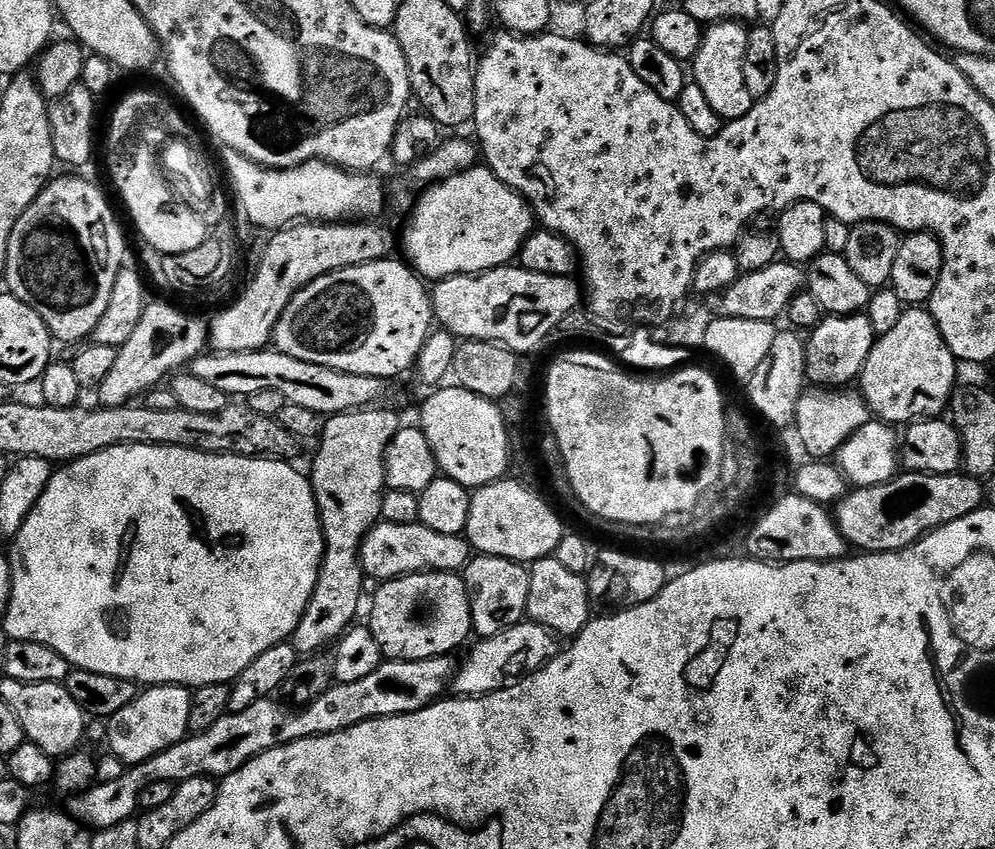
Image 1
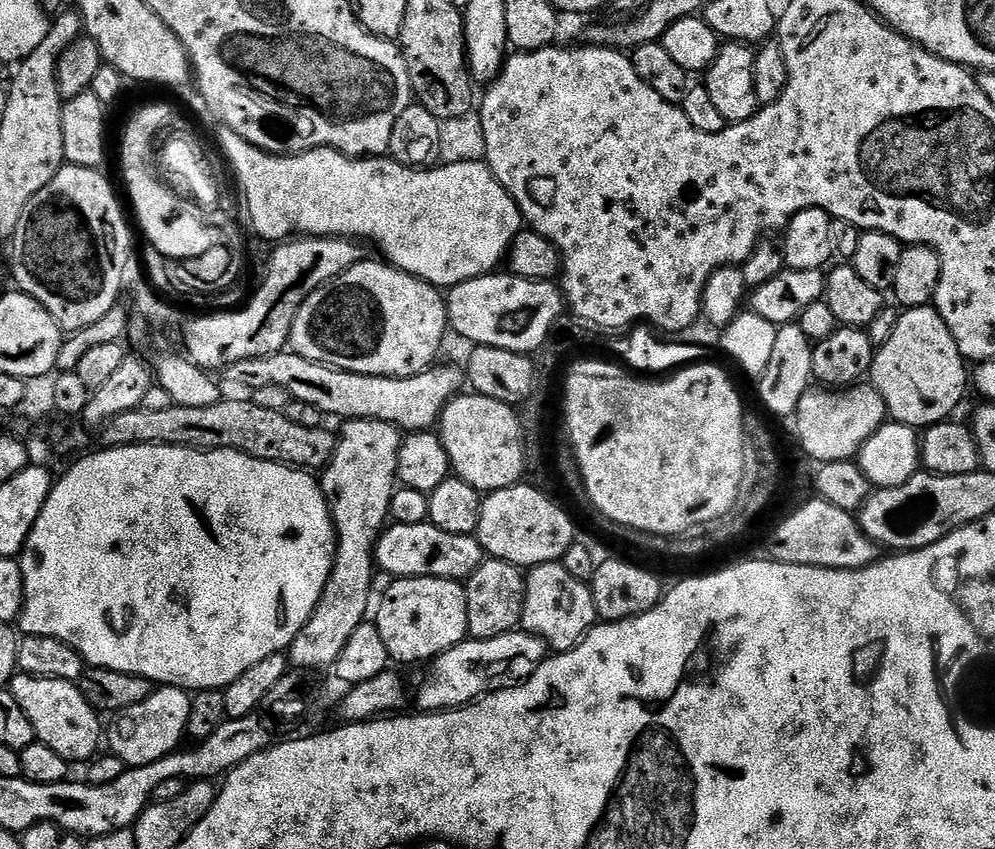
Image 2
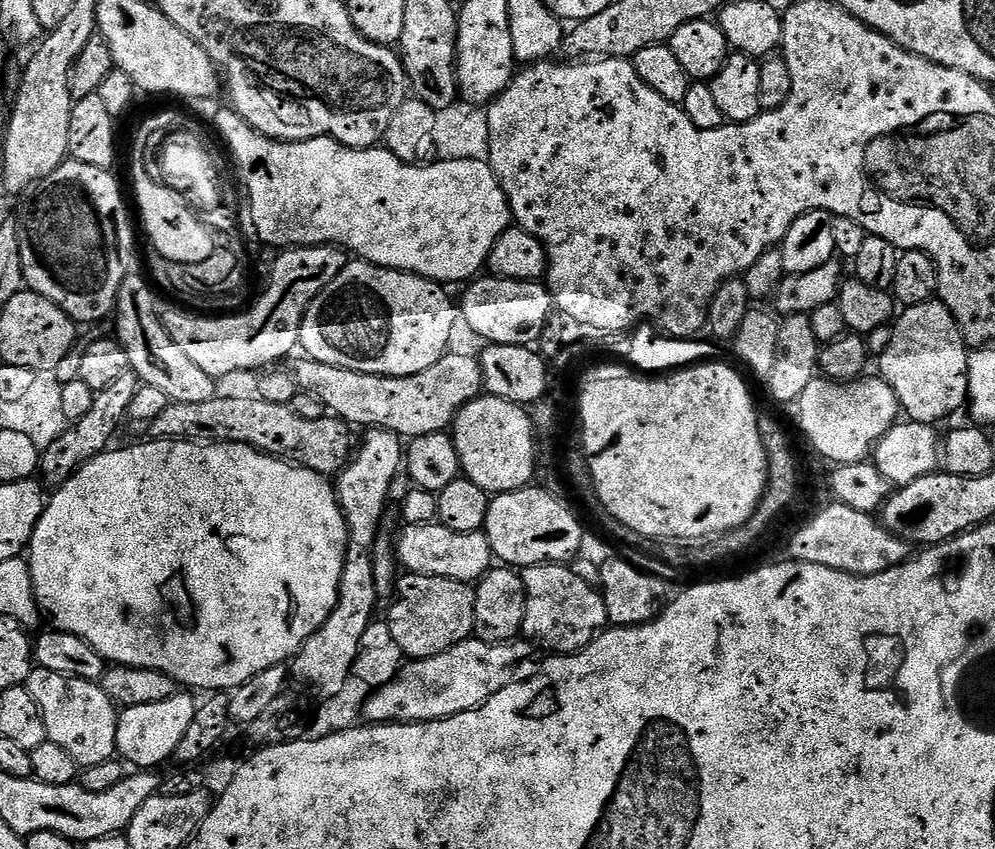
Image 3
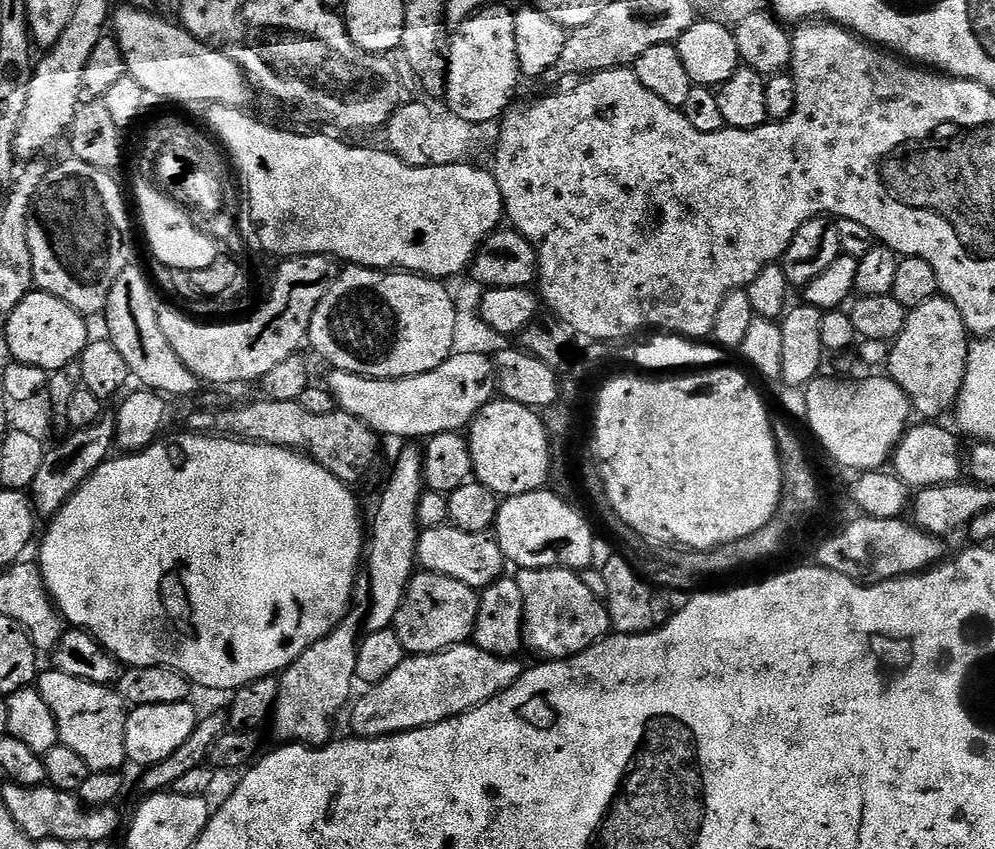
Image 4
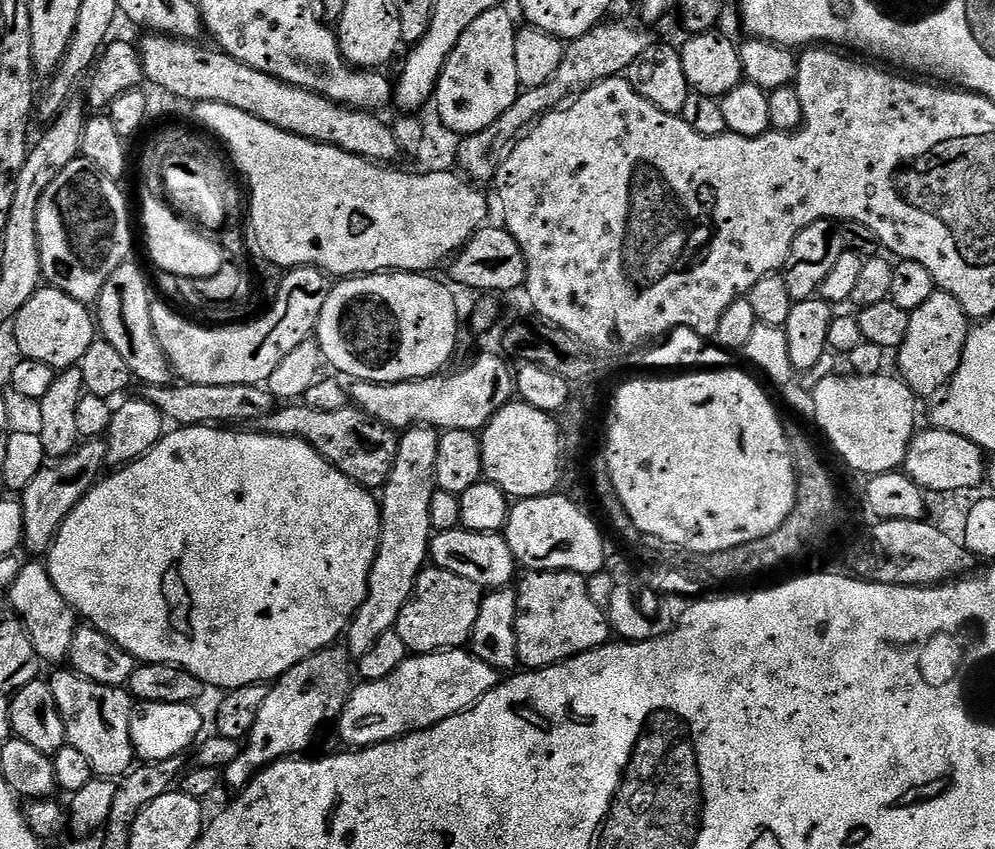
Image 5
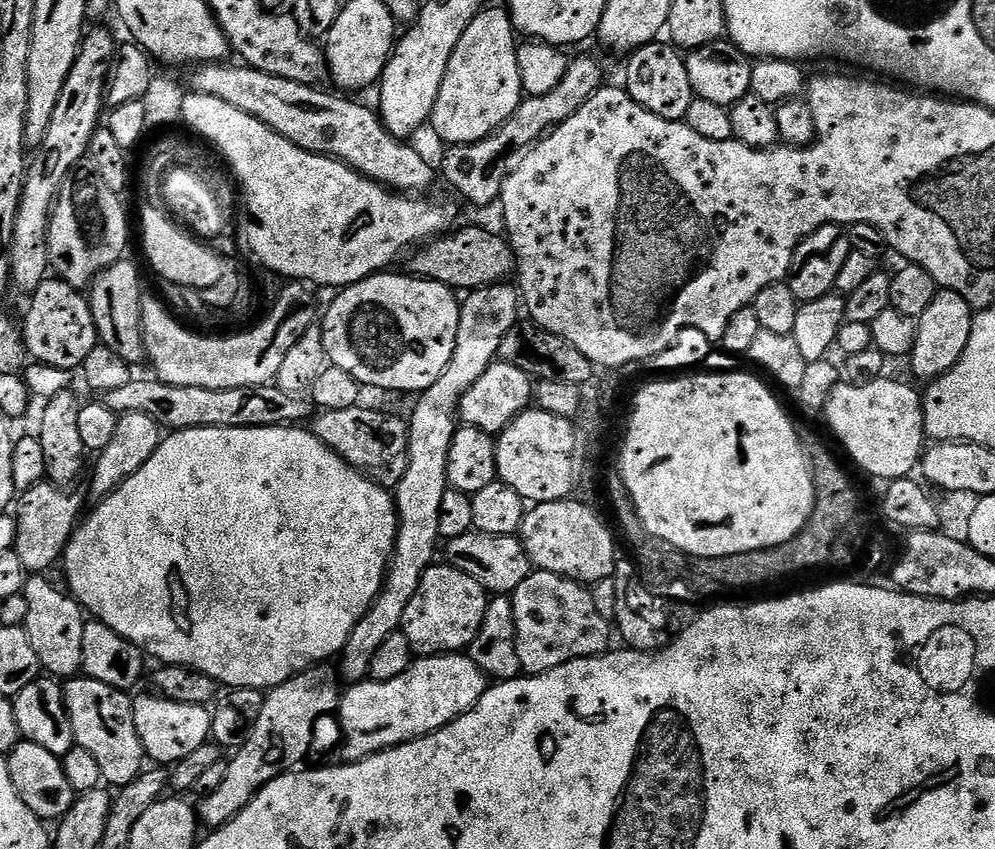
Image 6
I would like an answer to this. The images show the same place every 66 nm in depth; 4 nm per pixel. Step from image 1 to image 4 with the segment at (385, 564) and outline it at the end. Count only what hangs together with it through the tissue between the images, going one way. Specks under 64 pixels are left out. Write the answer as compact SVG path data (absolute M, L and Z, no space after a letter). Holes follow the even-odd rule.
M451 526L423 529L416 558L423 571L437 572L439 576L466 582L466 586L477 590L489 588L505 575L506 569L504 555L495 538L482 532L470 534Z

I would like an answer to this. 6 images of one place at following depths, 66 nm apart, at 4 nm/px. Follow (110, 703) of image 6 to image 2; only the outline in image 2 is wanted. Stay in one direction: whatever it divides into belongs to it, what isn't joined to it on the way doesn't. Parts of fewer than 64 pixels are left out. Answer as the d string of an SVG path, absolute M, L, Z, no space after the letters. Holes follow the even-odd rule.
M17 674L12 677L10 691L18 706L22 706L26 718L30 718L30 726L34 726L37 741L54 750L55 754L64 760L73 765L83 765L101 751L102 716L94 706L90 706L90 702L82 694L79 683Z

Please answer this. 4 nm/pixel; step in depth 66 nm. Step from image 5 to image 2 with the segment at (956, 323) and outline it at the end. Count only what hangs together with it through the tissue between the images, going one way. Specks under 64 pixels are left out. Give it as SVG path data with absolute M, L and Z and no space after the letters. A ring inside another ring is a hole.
M925 306L923 308L910 308L900 312L898 326L894 326L894 334L890 334L890 339L886 342L886 346L875 349L872 358L870 383L885 400L887 415L891 417L895 423L905 424L917 430L923 430L930 427L932 424L940 424L943 420L949 419L949 417L953 415L952 411L963 402L964 391L970 388L970 372L967 372L964 367L966 367L966 361L963 354L958 350L958 342L954 342L954 334L950 334L950 326L946 326L944 319L936 313L935 307Z

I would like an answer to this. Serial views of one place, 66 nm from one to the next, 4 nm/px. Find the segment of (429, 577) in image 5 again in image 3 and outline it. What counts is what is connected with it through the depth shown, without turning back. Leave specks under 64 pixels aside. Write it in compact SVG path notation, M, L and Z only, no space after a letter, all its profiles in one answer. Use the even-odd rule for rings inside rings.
M404 574L396 581L392 609L386 623L394 642L409 661L425 660L450 650L473 635L475 601L476 593L471 584L437 576Z

